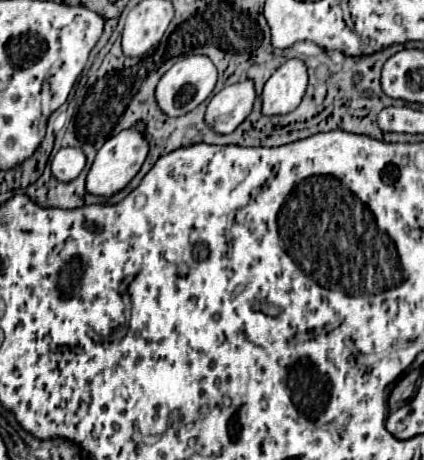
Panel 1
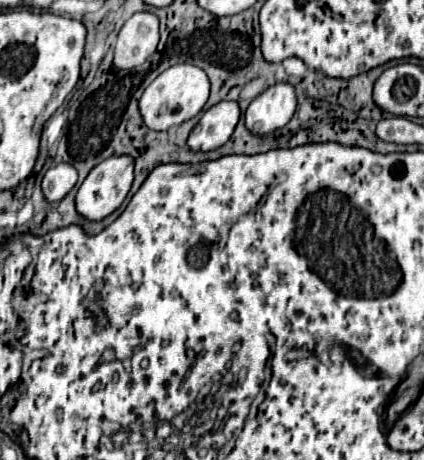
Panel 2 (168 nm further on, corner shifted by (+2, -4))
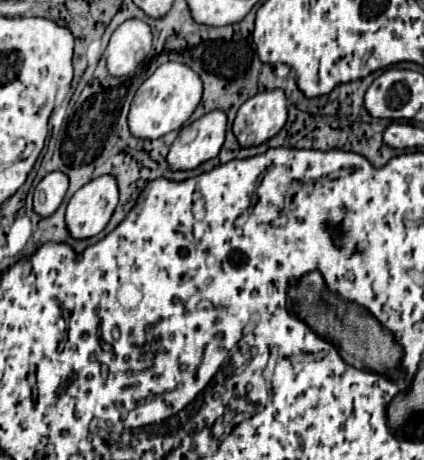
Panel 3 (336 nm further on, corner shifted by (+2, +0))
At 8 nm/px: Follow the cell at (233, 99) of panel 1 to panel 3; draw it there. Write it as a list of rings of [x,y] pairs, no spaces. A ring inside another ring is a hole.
[[[221,110],[207,112],[199,120],[181,128],[167,160],[173,170],[191,170],[201,162],[215,158],[225,142],[227,114]]]

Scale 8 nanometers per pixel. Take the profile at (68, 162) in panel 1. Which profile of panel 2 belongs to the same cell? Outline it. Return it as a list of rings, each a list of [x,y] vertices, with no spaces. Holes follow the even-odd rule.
[[[57,164],[43,176],[41,190],[47,202],[61,202],[77,182],[77,170],[71,164]]]

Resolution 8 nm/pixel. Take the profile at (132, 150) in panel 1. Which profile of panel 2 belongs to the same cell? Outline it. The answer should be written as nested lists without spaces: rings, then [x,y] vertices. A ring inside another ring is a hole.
[[[111,156],[103,160],[77,190],[77,212],[91,222],[103,220],[123,204],[131,184],[133,160],[129,160],[129,156]]]

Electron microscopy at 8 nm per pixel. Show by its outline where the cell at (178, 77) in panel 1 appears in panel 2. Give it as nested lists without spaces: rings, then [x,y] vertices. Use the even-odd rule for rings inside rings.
[[[175,64],[175,66],[167,68],[165,72],[161,72],[145,88],[145,92],[139,100],[139,112],[141,112],[147,128],[161,132],[161,130],[169,130],[173,126],[183,124],[185,120],[191,120],[193,116],[197,116],[203,110],[207,98],[209,98],[209,78],[205,76],[205,72],[193,64]]]

